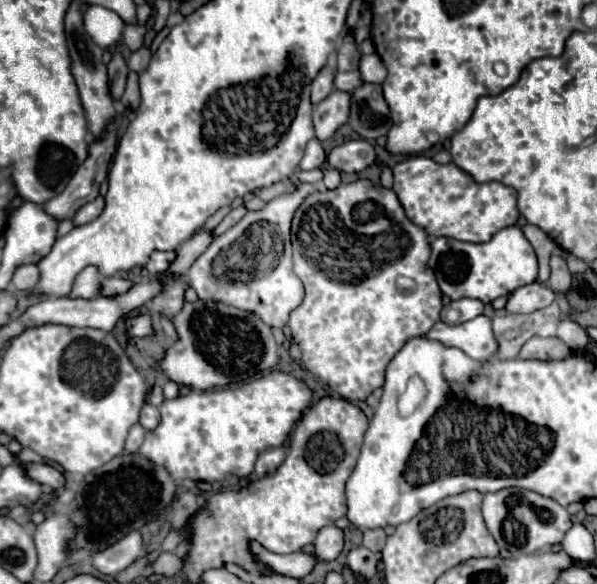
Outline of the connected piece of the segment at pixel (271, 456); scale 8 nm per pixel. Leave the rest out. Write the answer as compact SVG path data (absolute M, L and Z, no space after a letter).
M269 448L269 450L265 450L265 452L259 454L259 458L257 458L255 476L257 476L257 478L263 478L263 476L267 476L267 474L273 474L273 472L279 468L279 464L283 462L283 458L285 458L283 448Z

